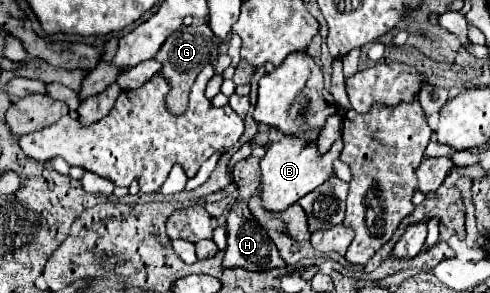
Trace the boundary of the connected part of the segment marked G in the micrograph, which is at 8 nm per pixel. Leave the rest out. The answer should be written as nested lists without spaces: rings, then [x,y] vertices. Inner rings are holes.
[[[209,24],[181,26],[181,30],[173,32],[169,36],[169,40],[165,40],[165,44],[157,52],[155,60],[163,64],[163,70],[159,74],[165,76],[169,80],[169,84],[171,84],[169,98],[173,98],[173,104],[169,104],[167,108],[173,114],[181,114],[181,112],[187,110],[189,92],[191,92],[191,86],[193,86],[197,74],[201,72],[201,68],[205,68],[205,64],[215,64],[217,62],[221,44],[223,44],[223,40],[217,40],[217,36],[213,36],[213,30],[209,28]],[[167,66],[169,66],[169,70],[167,70]]]

